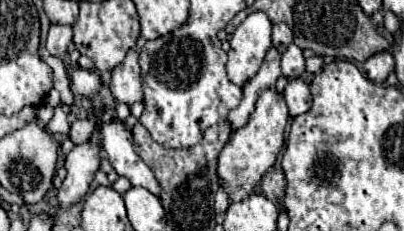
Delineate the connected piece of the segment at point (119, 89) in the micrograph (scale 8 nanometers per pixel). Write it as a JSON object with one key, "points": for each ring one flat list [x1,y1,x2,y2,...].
{"points":[[131,49,123,63,119,63,113,69,111,77,111,93,115,101,133,105,137,101,143,101,143,85,139,77,139,63,137,63,137,51]]}

